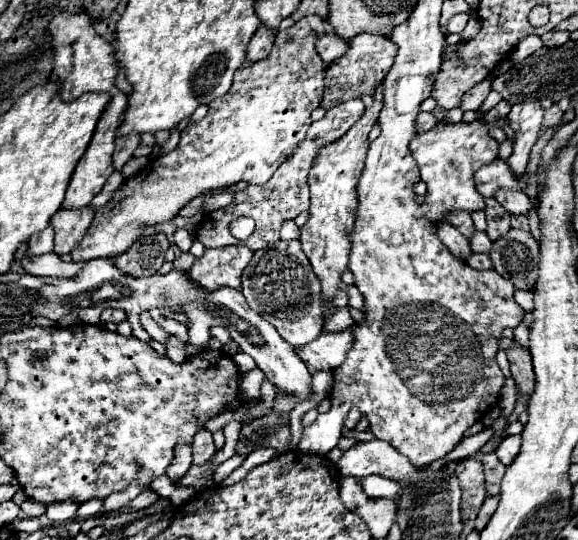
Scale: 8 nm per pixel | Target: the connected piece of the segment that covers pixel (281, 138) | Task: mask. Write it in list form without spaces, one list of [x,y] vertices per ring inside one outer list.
[[[305,16],[295,22],[289,30],[279,30],[275,38],[275,46],[271,54],[251,66],[243,66],[235,72],[231,90],[209,104],[209,112],[205,120],[191,122],[183,132],[179,146],[161,156],[159,160],[151,160],[145,170],[137,172],[129,180],[121,184],[121,188],[113,194],[107,206],[95,212],[93,224],[87,230],[85,238],[71,252],[73,262],[89,262],[95,258],[117,258],[125,254],[135,240],[143,236],[145,226],[155,226],[161,222],[169,222],[179,214],[179,210],[191,202],[193,198],[207,194],[211,190],[229,188],[237,182],[249,184],[265,184],[275,170],[293,154],[297,144],[305,138],[307,128],[311,126],[311,112],[319,108],[323,86],[325,86],[325,66],[315,50],[315,40],[327,32],[327,24],[321,16]]]

